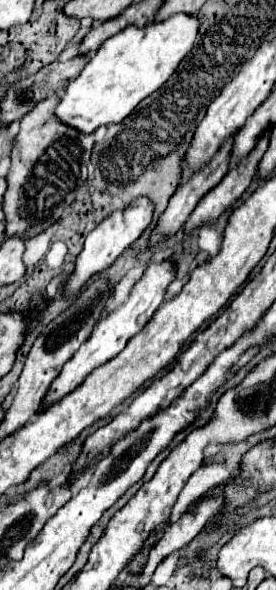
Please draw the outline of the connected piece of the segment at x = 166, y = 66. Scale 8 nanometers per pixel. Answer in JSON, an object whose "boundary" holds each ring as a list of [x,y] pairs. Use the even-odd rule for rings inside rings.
{"boundary":[[[170,16],[164,22],[148,24],[144,28],[128,26],[120,34],[108,38],[84,66],[78,78],[74,78],[66,90],[62,100],[58,102],[54,116],[82,132],[92,134],[100,126],[122,122],[146,96],[156,92],[166,78],[176,70],[178,62],[190,52],[194,46],[198,32],[196,16]]]}

